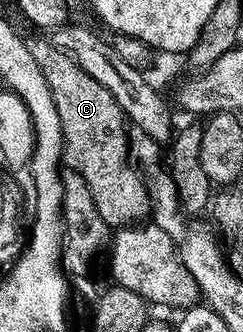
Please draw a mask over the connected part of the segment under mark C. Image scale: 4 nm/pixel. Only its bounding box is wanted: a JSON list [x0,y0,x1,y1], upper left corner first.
[31,41,150,228]

